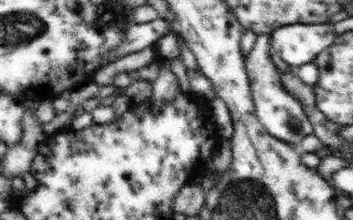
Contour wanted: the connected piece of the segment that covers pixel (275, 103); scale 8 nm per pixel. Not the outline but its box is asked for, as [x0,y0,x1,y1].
[245,34,314,146]

